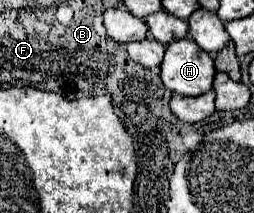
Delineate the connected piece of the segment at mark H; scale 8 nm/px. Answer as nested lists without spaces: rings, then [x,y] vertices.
[[[174,40],[166,46],[162,60],[162,82],[180,96],[200,96],[212,90],[216,76],[214,60],[194,40]]]

